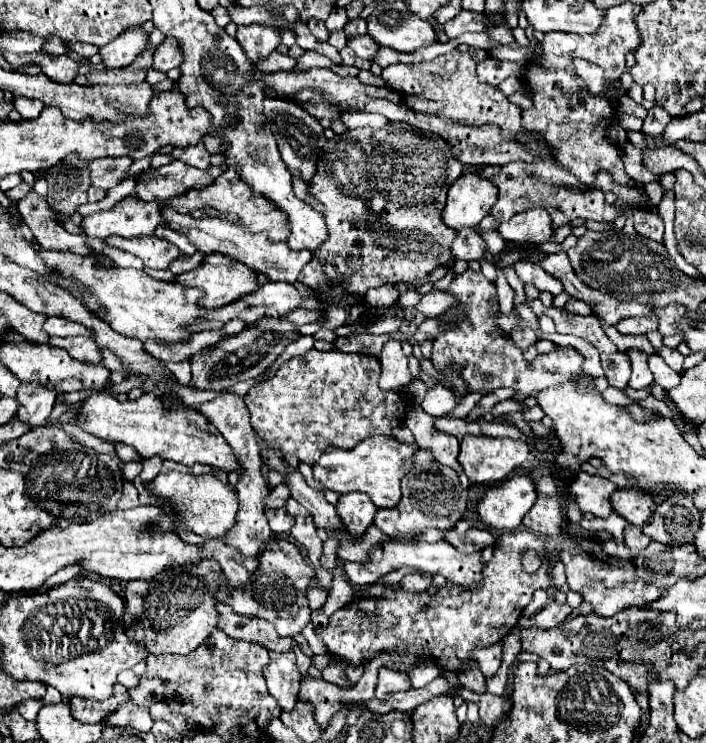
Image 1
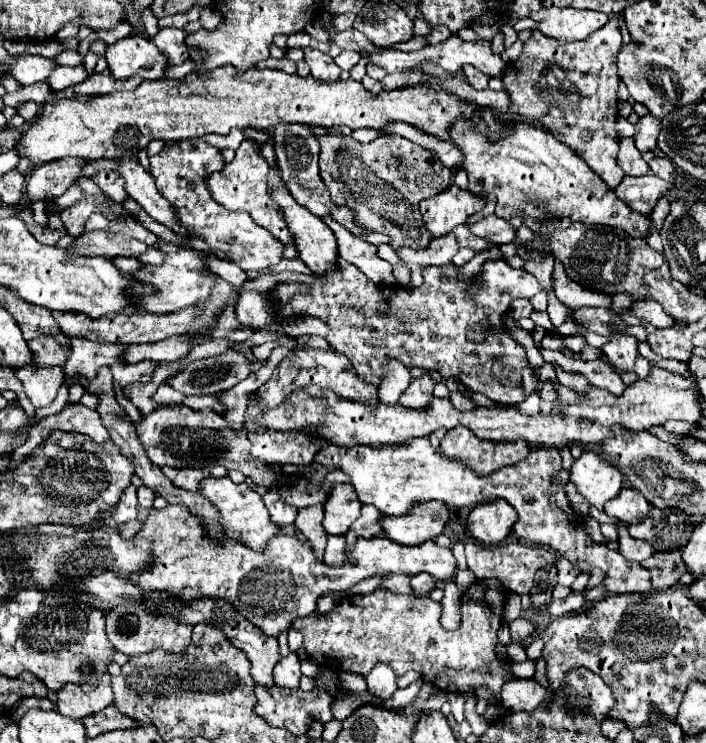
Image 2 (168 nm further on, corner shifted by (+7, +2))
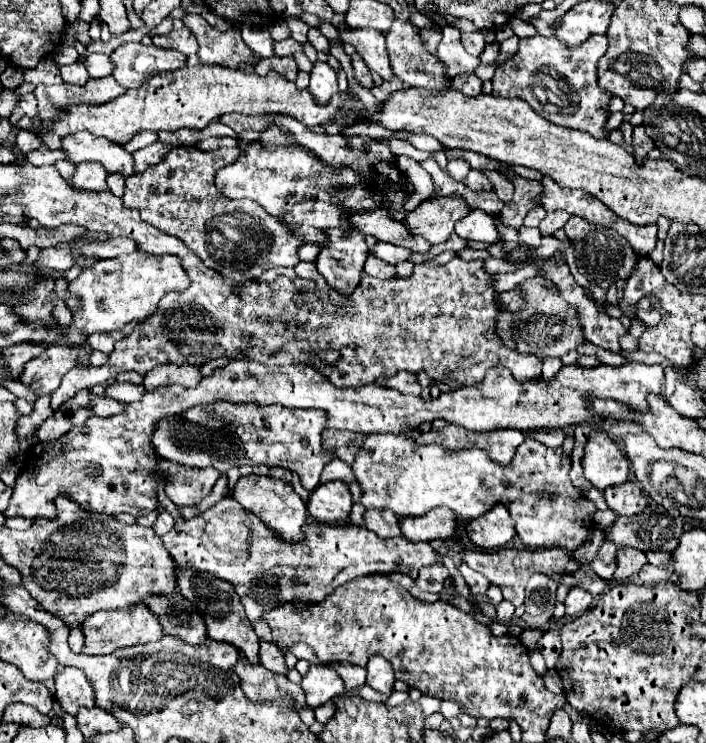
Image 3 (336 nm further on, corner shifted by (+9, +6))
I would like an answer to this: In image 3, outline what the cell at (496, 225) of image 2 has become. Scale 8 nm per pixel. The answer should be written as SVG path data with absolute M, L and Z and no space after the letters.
M472 210L466 218L456 222L456 234L466 240L478 240L494 244L500 240L498 228L496 228L496 216L486 214L482 210Z

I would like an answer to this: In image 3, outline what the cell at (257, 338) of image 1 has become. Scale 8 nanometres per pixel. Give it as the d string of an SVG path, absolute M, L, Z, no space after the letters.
M162 364L158 368L152 368L146 376L144 376L144 386L146 390L154 390L158 386L172 386L172 384L180 384L184 388L194 388L200 384L202 380L202 372L200 366L192 366L192 364Z

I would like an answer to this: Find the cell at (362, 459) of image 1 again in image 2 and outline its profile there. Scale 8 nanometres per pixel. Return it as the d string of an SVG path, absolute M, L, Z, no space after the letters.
M416 438L408 444L396 444L396 446L388 446L388 448L372 448L372 446L334 446L334 444L326 444L314 458L316 462L322 464L340 464L342 470L352 478L352 486L356 488L358 500L362 504L372 504L376 508L380 508L382 514L386 516L404 516L410 512L410 508L414 504L420 502L428 502L428 500L440 500L444 502L448 508L474 508L478 504L496 500L496 498L504 498L510 506L514 506L518 519L513 526L513 531L526 541L536 542L536 544L544 544L544 546L552 546L552 550L558 556L568 558L572 564L580 566L584 572L590 572L592 568L602 568L606 572L606 580L604 586L608 588L608 594L628 594L628 592L648 592L652 590L650 584L650 574L646 568L642 568L640 562L630 562L626 560L620 552L612 552L608 550L604 544L596 544L588 532L586 526L582 526L582 522L576 518L572 504L566 496L566 490L562 484L554 482L554 476L560 474L562 470L562 458L558 448L532 448L530 454L520 460L520 464L502 468L498 472L492 472L488 476L480 476L476 474L472 468L468 468L468 464L460 462L460 460L450 460L446 458L442 452L436 452L432 448L432 444L428 442L428 438Z

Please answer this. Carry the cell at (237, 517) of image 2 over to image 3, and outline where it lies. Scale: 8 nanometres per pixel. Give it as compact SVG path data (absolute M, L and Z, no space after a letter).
M250 474L250 476L240 476L236 486L230 490L230 496L238 500L248 512L258 516L268 528L274 528L280 540L284 542L302 540L302 524L306 524L308 512L302 498L292 490L290 484L282 480L270 480L268 476Z

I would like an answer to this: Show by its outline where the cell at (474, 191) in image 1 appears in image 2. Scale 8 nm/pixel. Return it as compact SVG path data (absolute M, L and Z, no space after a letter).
M452 184L448 190L436 194L434 198L420 202L424 228L434 238L446 236L456 226L466 224L468 216L480 212L484 204L486 202L482 198L474 196L468 190L460 190L456 184Z

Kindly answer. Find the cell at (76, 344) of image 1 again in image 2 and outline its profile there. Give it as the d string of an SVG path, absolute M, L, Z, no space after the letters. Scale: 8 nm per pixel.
M38 336L28 342L28 348L32 348L32 354L36 360L32 366L64 366L68 350L62 348L52 336Z

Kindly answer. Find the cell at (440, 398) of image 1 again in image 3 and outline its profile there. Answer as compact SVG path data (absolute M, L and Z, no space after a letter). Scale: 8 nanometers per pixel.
M398 372L398 376L390 376L390 380L378 380L378 384L386 386L386 388L392 388L392 390L398 390L402 394L416 394L416 396L420 396L418 378L412 372Z

